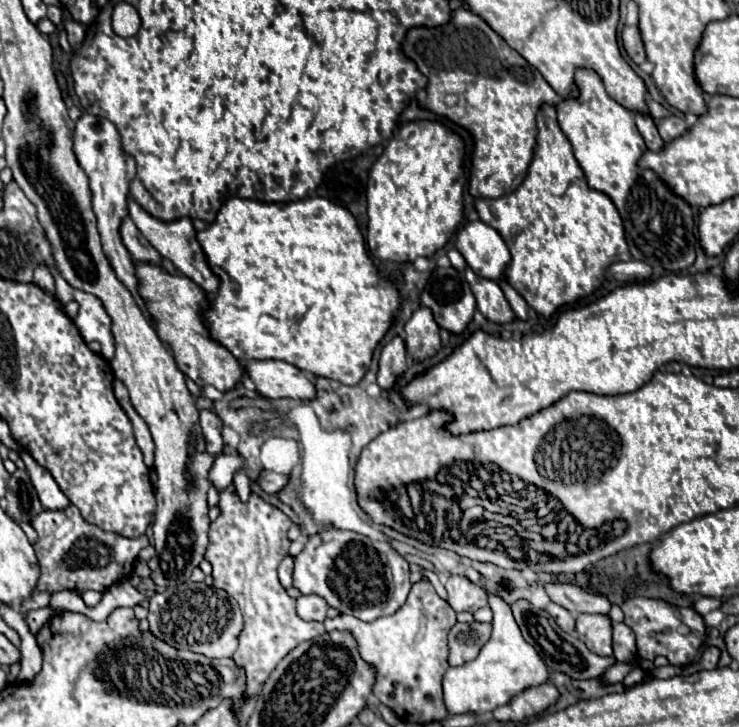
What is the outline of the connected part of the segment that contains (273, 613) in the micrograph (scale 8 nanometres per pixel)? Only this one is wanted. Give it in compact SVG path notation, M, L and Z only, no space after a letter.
M234 486L220 494L218 506L222 512L218 520L210 524L206 560L214 568L214 586L226 590L238 602L244 616L240 644L232 658L246 670L246 694L258 694L276 664L298 644L322 636L324 624L300 620L296 614L296 602L286 594L276 576L276 568L288 554L290 546L290 540L286 538L286 532L292 526L290 518L256 494L250 494L250 500L242 504L234 494Z

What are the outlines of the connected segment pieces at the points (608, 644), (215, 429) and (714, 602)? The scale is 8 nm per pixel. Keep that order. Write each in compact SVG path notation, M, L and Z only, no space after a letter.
M580 614L576 618L578 638L598 656L612 654L612 626L608 616L600 614Z
M200 410L200 428L202 428L204 440L208 442L208 452L218 454L218 448L224 448L224 440L220 436L222 432L220 418L212 410Z
M700 596L700 598L694 598L692 600L692 610L696 610L700 616L706 616L708 612L712 612L712 610L716 610L716 608L720 608L720 600L718 598L706 598L706 596Z

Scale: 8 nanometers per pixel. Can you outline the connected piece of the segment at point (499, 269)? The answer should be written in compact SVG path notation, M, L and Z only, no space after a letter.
M482 220L468 222L460 228L456 250L478 276L488 276L490 280L504 278L504 268L510 260L508 246L502 236Z

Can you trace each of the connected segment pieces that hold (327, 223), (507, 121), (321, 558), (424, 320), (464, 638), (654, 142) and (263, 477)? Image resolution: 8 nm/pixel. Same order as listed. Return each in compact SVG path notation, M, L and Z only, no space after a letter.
M232 196L228 198L216 220L204 228L202 232L196 234L210 270L220 278L220 286L218 292L208 300L208 308L204 308L202 320L206 324L206 330L210 334L210 338L218 344L222 344L224 348L228 348L236 358L244 358L244 360L284 360L304 372L312 372L314 376L324 376L324 378L332 378L338 380L342 384L358 384L362 380L362 376L366 374L370 360L372 360L372 352L378 346L378 342L382 340L382 336L386 334L386 330L390 328L396 312L398 312L398 290L394 284L382 282L376 274L374 264L368 258L366 252L366 244L364 238L358 230L358 224L354 220L354 216L342 208L332 204L326 198L304 198L304 200L294 200L294 202L282 202L282 204L266 204L266 202L258 202L258 200L246 200L246 198L238 198Z
M466 8L454 10L450 22L442 26L410 28L402 42L402 52L428 78L428 84L424 88L426 98L418 100L420 108L434 112L436 116L442 116L472 134L472 166L468 182L470 196L498 198L502 194L512 192L524 180L528 164L532 160L536 144L538 108L544 102L554 106L556 100L560 100L560 96L550 88L550 84L534 66L530 66L518 52L506 46L506 42L480 16Z
M328 528L322 530L320 536L314 534L308 538L304 550L294 558L294 582L292 586L298 588L302 594L316 594L326 600L330 608L336 608L340 614L350 614L364 622L372 622L380 616L390 616L400 610L410 594L410 580L408 580L408 562L390 548L390 544L382 542L382 546L368 536L350 530Z
M424 304L414 310L412 318L404 326L406 330L406 348L416 360L432 356L440 348L440 326L434 320L434 314Z
M454 624L448 634L448 664L460 666L468 660L474 660L480 652L480 648L488 642L490 636L490 624Z
M634 112L634 116L636 116L636 126L638 126L638 130L640 130L646 146L650 150L660 150L662 144L664 144L664 140L660 138L660 134L656 130L654 120L646 112Z
M262 468L256 484L258 484L258 488L260 488L262 492L274 494L274 492L278 492L282 486L286 486L286 480L288 480L288 476L276 474L276 472L272 472L272 470L264 470L264 468Z

